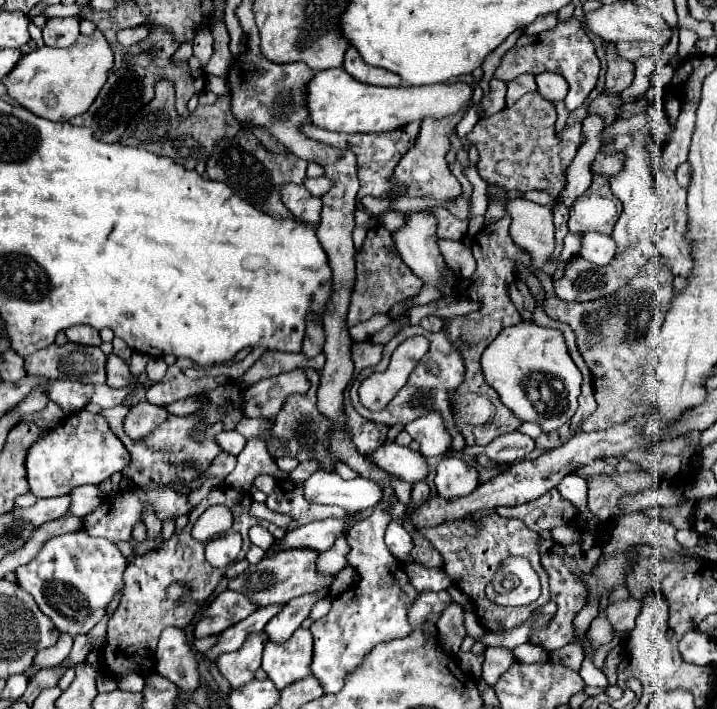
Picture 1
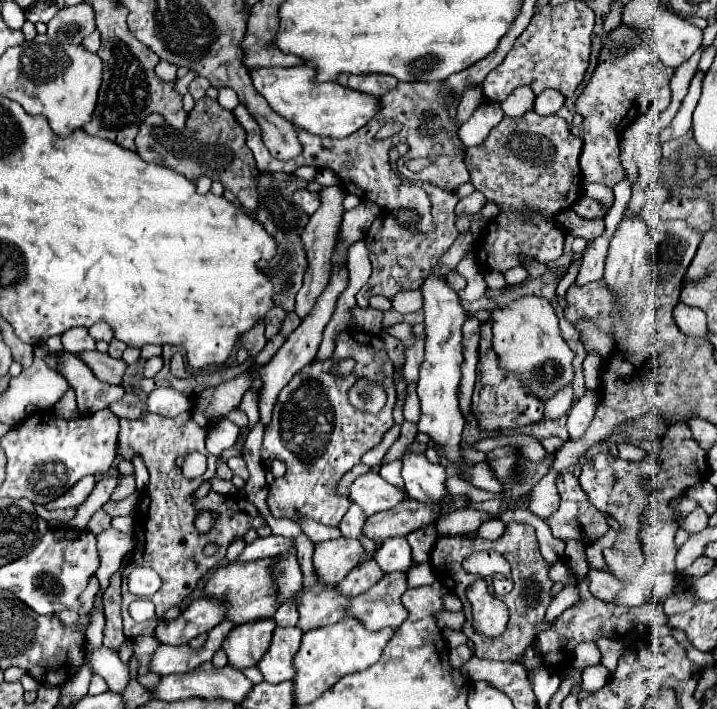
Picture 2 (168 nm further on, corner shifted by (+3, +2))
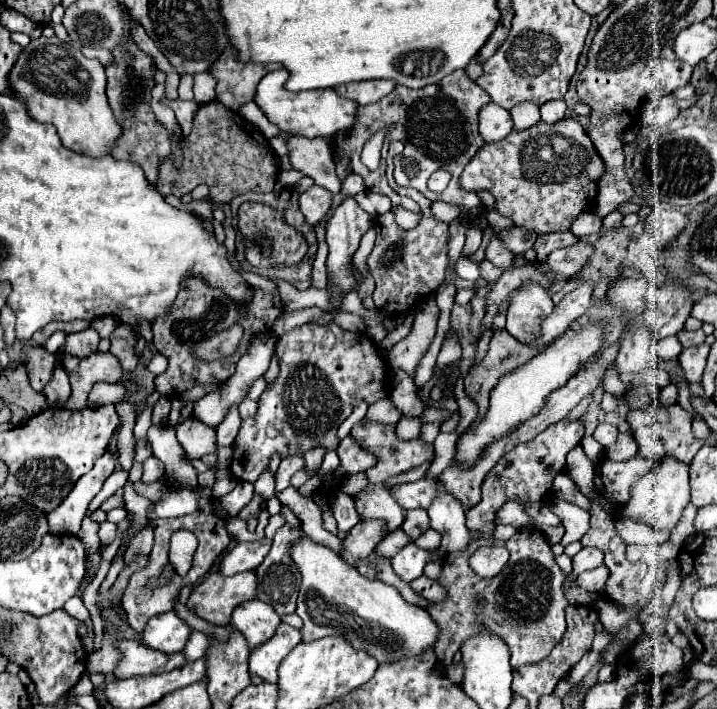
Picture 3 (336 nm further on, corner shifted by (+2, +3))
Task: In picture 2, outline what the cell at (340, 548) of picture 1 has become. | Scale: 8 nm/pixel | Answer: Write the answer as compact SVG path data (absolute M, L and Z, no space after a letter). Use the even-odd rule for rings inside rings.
M338 538L320 542L314 550L314 568L324 582L340 582L362 560L372 558L358 540Z

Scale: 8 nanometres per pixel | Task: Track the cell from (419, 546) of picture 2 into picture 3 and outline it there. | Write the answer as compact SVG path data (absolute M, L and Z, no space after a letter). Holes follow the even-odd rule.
M425 509L407 511L405 523L401 525L401 529L409 535L411 541L415 541L421 533L425 533L429 529L429 515L427 515L427 511Z

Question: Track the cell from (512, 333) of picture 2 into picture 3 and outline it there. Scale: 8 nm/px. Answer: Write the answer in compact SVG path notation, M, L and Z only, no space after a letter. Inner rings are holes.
M527 283L511 299L505 329L519 343L529 345L541 337L541 323L553 313L553 301L537 283Z

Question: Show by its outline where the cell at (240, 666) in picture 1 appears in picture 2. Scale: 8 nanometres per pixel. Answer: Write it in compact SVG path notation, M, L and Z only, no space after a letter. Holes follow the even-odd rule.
M260 618L232 628L232 632L222 642L222 648L228 654L228 664L238 670L256 666L264 652L270 648L274 628L274 618Z

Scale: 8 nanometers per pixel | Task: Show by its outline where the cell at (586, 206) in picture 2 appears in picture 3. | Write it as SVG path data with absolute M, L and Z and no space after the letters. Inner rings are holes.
M585 211L577 216L571 225L570 231L580 239L584 236L598 233L601 226L602 219L595 217L590 211Z

